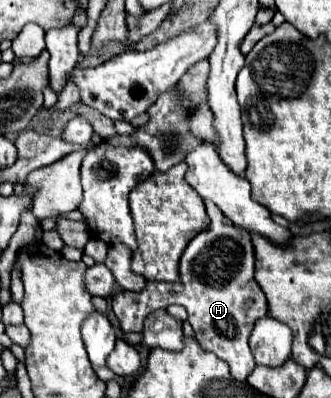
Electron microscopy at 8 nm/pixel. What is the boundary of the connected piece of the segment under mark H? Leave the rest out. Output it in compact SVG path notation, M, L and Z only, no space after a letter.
M204 200L204 204L206 204L206 212L210 216L210 226L208 226L208 230L200 232L194 240L190 240L188 248L184 250L184 254L180 258L180 282L178 284L148 282L140 294L138 292L126 292L126 290L118 292L112 298L112 310L118 316L124 332L140 332L144 318L150 312L160 310L160 308L168 308L172 304L184 306L188 312L188 322L194 328L196 340L202 344L202 348L208 352L214 352L220 360L224 360L230 366L230 374L234 380L244 382L256 366L252 352L248 348L248 336L252 332L254 322L268 314L268 302L266 302L262 288L254 280L254 248L250 242L250 234L246 230L238 228L236 224L232 224L222 214L222 210L218 206L214 206L214 202Z

